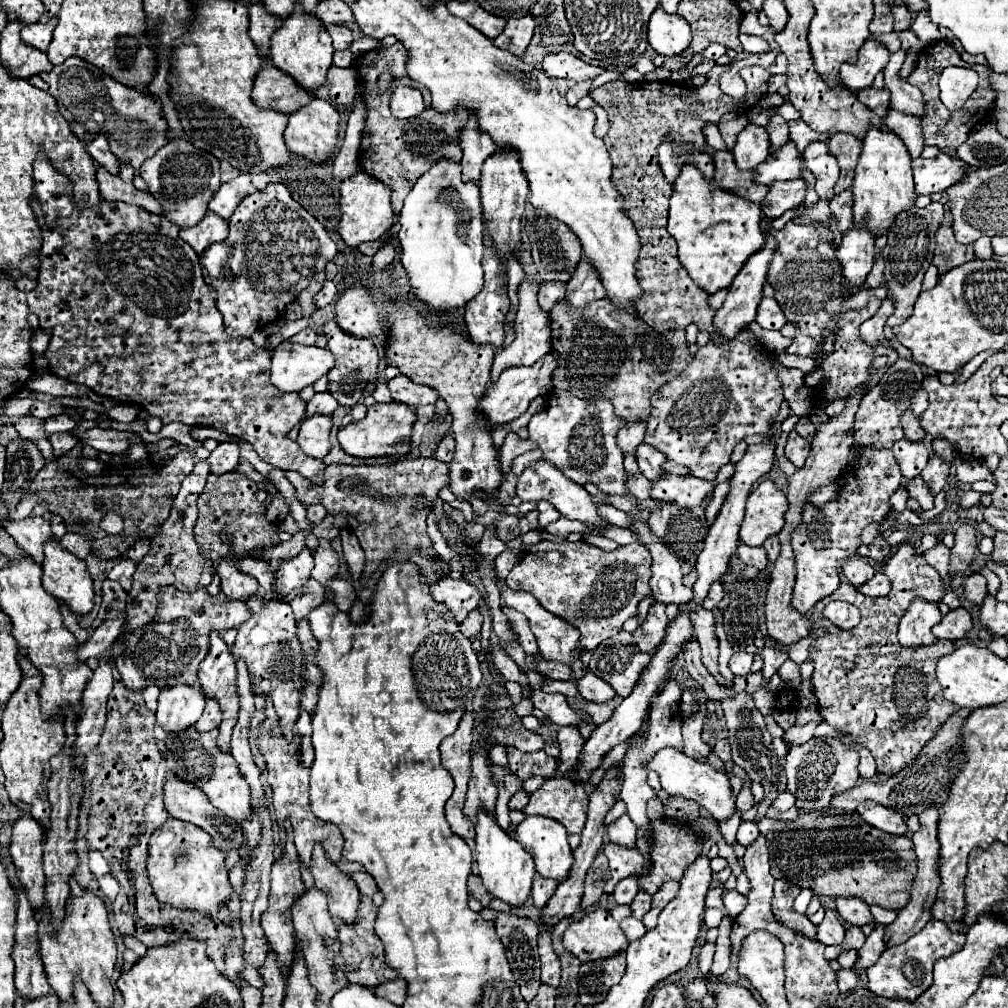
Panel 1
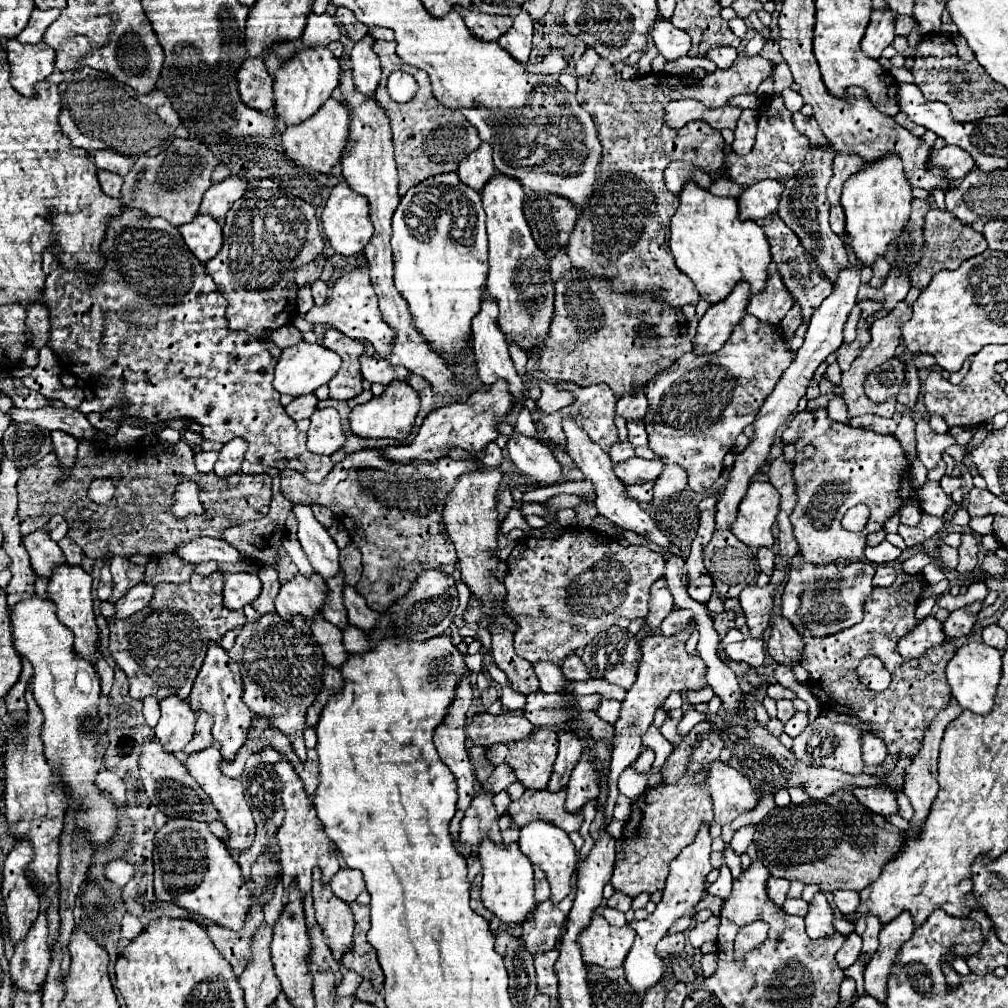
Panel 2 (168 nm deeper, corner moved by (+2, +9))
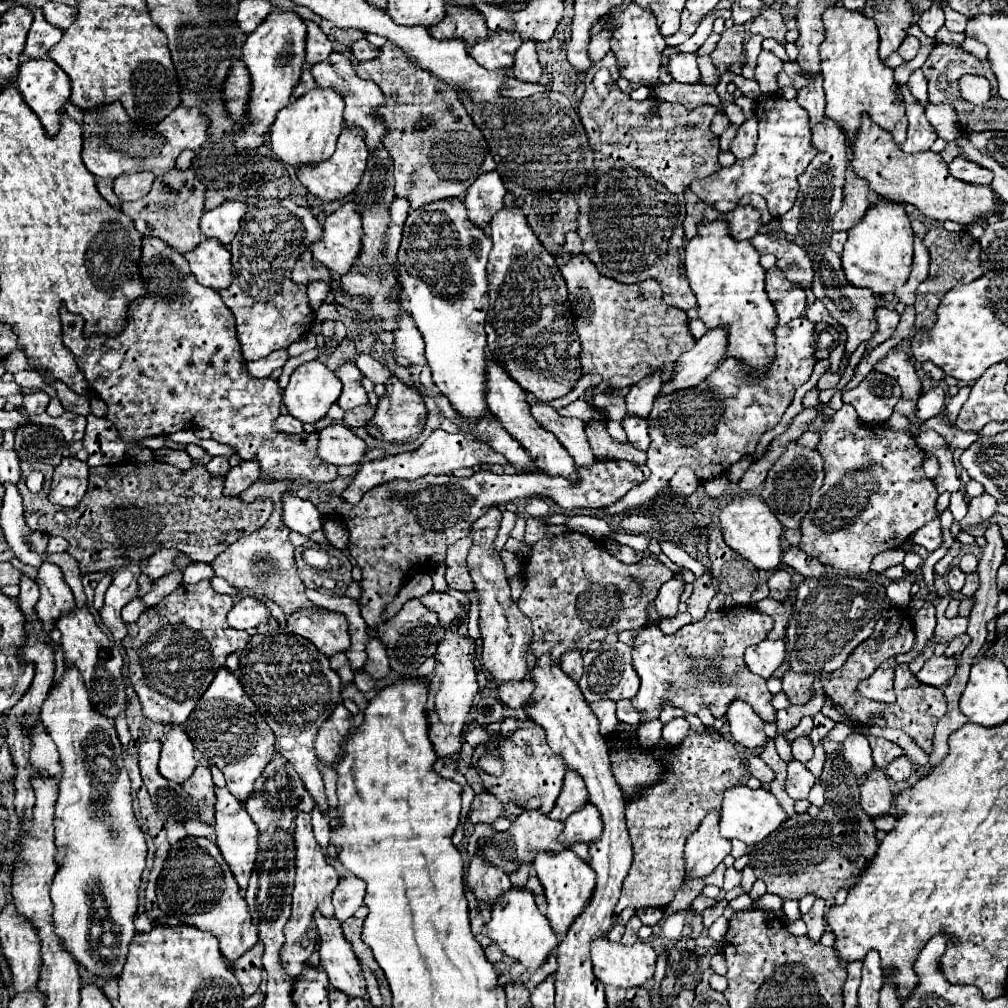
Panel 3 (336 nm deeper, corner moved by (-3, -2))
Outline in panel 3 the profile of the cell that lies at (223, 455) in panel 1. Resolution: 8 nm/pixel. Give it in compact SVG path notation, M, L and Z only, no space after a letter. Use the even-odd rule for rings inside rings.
M240 462L226 474L224 496L240 496L248 486L252 486L260 478L258 462Z

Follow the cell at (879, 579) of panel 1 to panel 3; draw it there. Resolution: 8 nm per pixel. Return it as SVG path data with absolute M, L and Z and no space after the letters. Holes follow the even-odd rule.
M902 578L902 580L892 582L892 584L886 588L886 592L888 592L888 598L890 598L898 608L902 608L902 606L908 606L908 602L910 602L910 588L912 588L912 582L906 580L906 578Z

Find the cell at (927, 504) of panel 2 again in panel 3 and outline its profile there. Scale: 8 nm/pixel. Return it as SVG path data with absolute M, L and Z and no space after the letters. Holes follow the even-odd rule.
M848 404L838 410L838 420L826 422L824 416L818 416L812 424L814 430L822 432L818 452L824 458L826 478L824 486L812 496L808 514L802 518L800 548L822 564L850 574L866 574L876 554L900 548L920 526L938 516L936 486L922 470L926 454L908 432L892 432L892 428L884 428L884 424L860 424L856 410Z

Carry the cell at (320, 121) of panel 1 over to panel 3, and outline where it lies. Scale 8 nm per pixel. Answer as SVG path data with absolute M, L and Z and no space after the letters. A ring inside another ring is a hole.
M342 128L334 156L326 162L296 170L296 176L302 182L302 186L308 188L308 192L312 192L314 196L318 196L322 202L344 200L348 194L356 190L358 182L362 180L362 174L366 170L366 158L368 158L368 146L364 144L364 132L358 128Z

